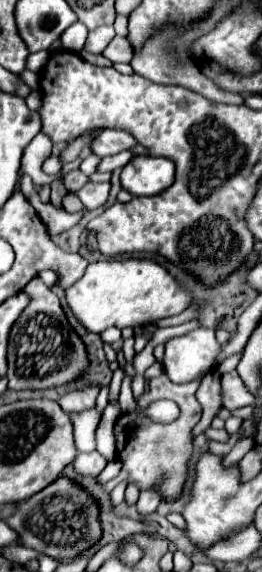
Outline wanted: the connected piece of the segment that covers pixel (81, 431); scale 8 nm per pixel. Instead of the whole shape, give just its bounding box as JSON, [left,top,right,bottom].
[68,387,108,452]

